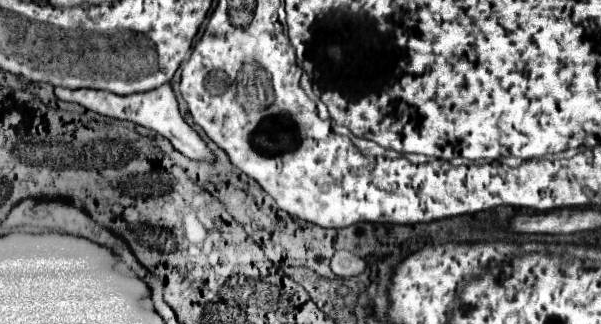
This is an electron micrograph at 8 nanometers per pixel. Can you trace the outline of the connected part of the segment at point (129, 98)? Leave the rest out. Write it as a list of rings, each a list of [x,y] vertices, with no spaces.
[[[166,83],[154,91],[146,91],[146,93],[134,93],[134,95],[114,95],[110,91],[98,91],[98,89],[62,89],[62,87],[56,87],[54,89],[56,97],[60,97],[62,101],[72,101],[72,103],[78,103],[94,113],[100,113],[100,115],[108,115],[108,117],[114,117],[114,119],[126,119],[126,121],[132,121],[136,125],[142,125],[146,129],[152,129],[154,133],[162,135],[164,139],[168,139],[174,149],[178,149],[182,155],[186,155],[188,159],[194,159],[194,161],[204,161],[204,163],[214,163],[216,161],[216,155],[212,153],[212,149],[200,139],[200,135],[182,119],[180,111],[178,111],[178,101],[172,93],[172,87]]]

